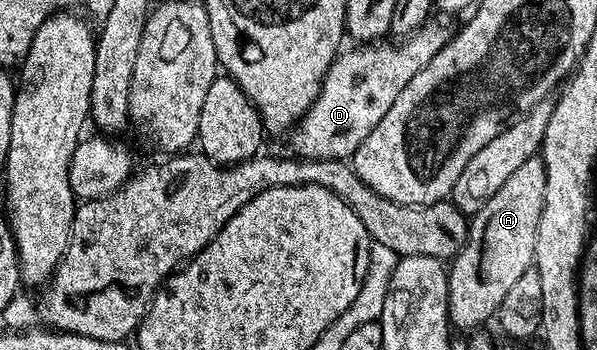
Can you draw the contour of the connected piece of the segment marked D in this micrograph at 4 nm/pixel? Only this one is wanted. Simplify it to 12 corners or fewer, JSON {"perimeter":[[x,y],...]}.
{"perimeter":[[428,23],[396,49],[340,52],[298,122],[302,156],[354,158],[442,51]]}

